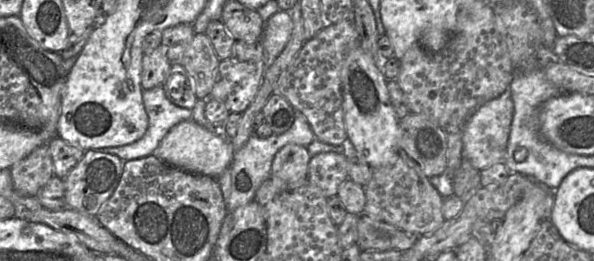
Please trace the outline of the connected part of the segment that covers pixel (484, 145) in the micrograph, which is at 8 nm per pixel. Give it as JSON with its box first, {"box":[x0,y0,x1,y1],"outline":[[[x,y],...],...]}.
{"box":[463,87,514,171],"outline":[[[508,87],[499,97],[480,107],[465,123],[463,128],[463,157],[479,171],[496,163],[505,163],[507,144],[514,113],[511,90]]]}

